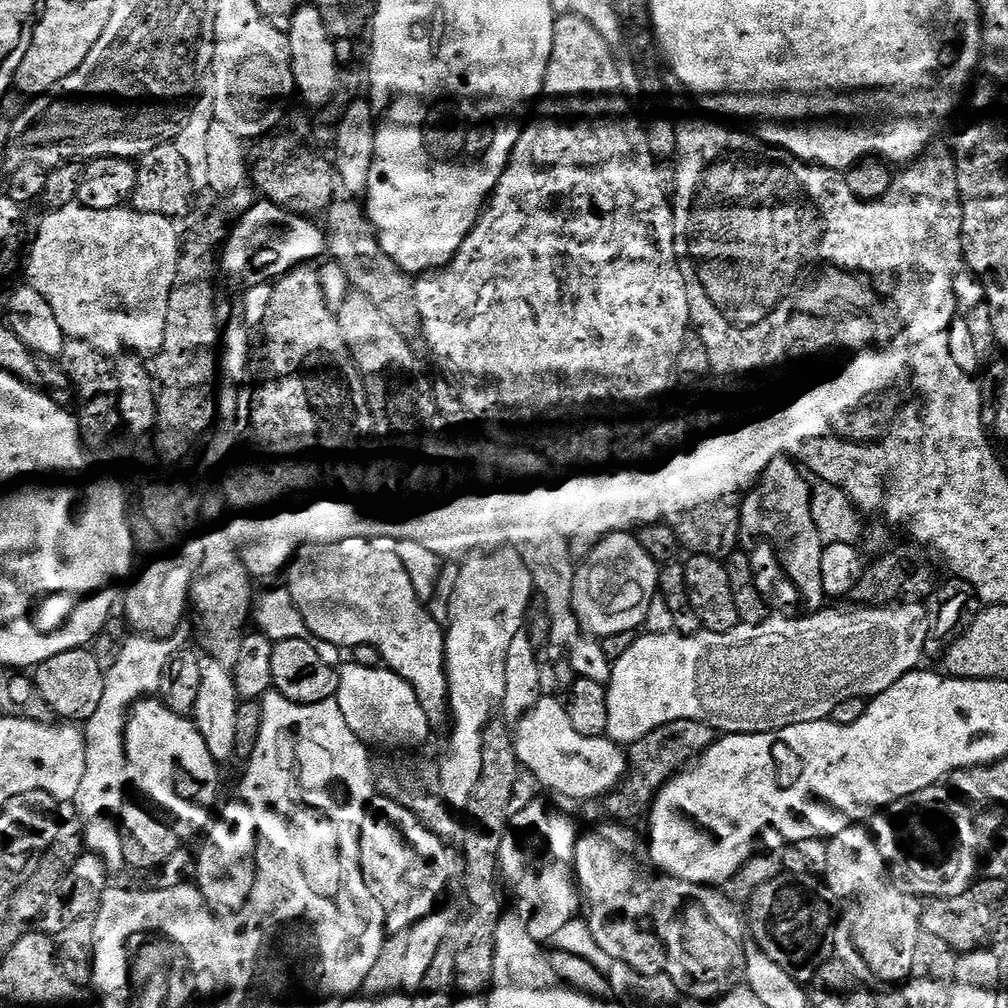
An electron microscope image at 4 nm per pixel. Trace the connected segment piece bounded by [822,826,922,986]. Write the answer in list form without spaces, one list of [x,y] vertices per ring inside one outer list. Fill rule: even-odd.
[[[864,826],[842,830],[842,834],[828,840],[828,865],[823,883],[837,901],[849,900],[856,904],[854,935],[856,945],[866,958],[873,977],[884,984],[903,985],[914,966],[914,950],[918,950],[921,901],[900,889],[892,879],[887,862],[878,850],[876,838]]]

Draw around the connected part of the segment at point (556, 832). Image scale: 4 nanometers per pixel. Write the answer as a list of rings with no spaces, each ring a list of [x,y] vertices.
[[[554,821],[548,828],[548,852],[552,857],[523,881],[524,900],[532,907],[532,916],[530,912],[527,917],[528,933],[539,944],[547,945],[554,938],[554,934],[558,934],[558,930],[562,930],[566,922],[577,919],[581,911],[580,890],[576,887],[574,875],[577,839],[578,831],[576,832],[570,821]]]

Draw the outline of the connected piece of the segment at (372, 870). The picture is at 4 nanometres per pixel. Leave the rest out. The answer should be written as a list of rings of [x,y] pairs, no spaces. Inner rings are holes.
[[[377,795],[375,799],[373,799],[366,818],[362,822],[362,830],[360,831],[360,869],[364,875],[366,886],[370,890],[370,894],[374,894],[374,898],[378,898],[378,906],[382,906],[382,910],[384,911],[384,927],[389,933],[407,933],[420,920],[424,920],[432,915],[433,912],[437,911],[439,904],[436,903],[439,902],[440,895],[447,890],[448,879],[452,876],[452,864],[448,861],[448,852],[444,848],[447,848],[445,841],[437,839],[433,832],[426,830],[426,828],[418,822],[418,818],[414,818],[414,814],[410,814],[404,806],[398,806],[396,802],[386,799],[385,796],[382,795]]]

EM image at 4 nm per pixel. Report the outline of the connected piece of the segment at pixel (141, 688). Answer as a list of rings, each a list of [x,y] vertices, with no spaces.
[[[132,634],[122,645],[119,661],[109,673],[104,674],[102,702],[82,728],[86,742],[86,774],[82,774],[82,782],[78,785],[74,801],[76,812],[84,823],[82,835],[85,849],[91,855],[102,858],[112,874],[125,871],[126,868],[120,833],[120,815],[126,803],[124,791],[130,788],[124,731],[132,709],[141,700],[155,697],[159,693],[170,659],[169,645],[163,640]]]

